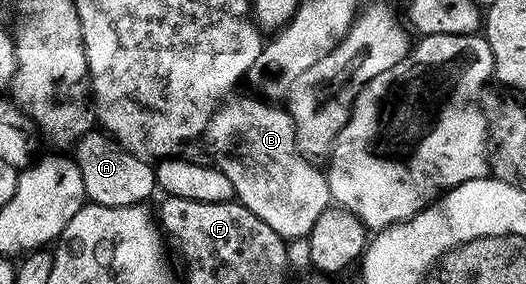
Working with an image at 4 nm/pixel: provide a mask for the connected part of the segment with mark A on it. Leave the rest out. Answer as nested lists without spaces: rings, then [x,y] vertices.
[[[93,129],[82,136],[74,151],[87,202],[107,207],[135,207],[148,201],[144,199],[157,190],[153,164],[148,164],[149,160],[143,154],[103,130]]]

